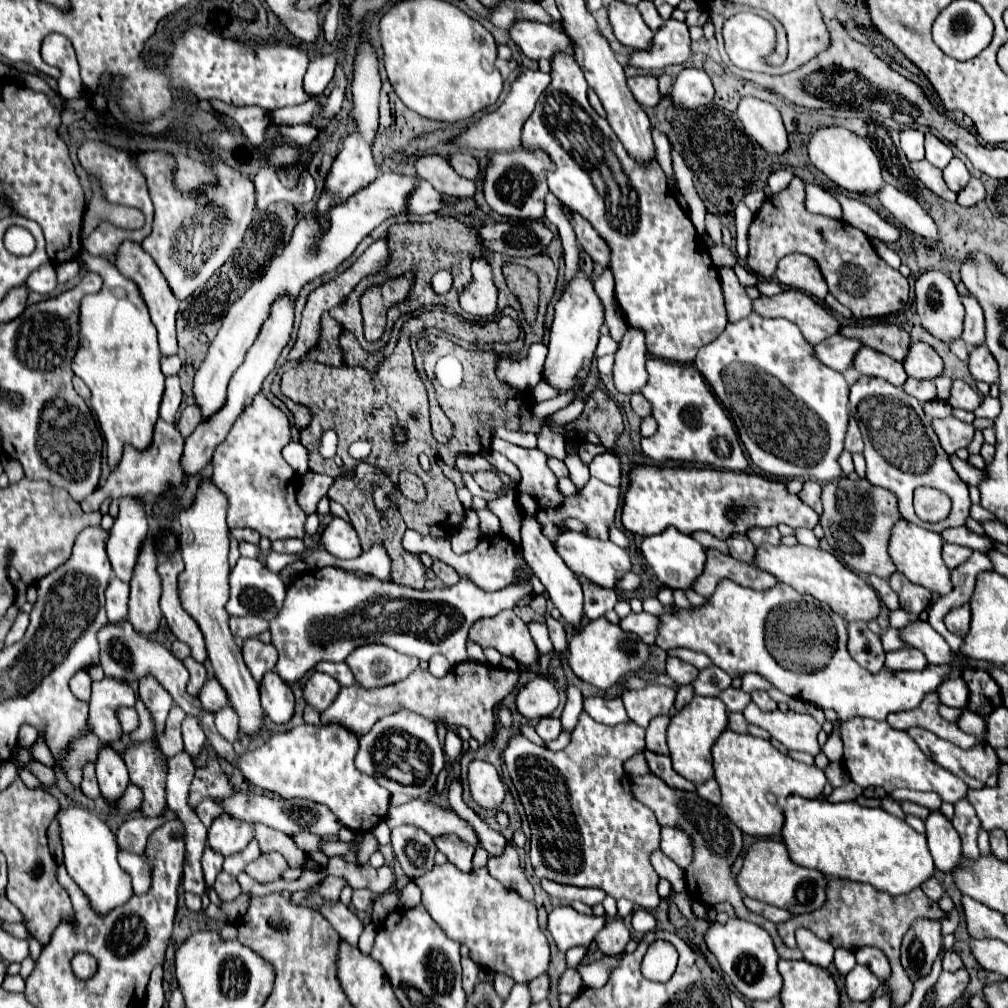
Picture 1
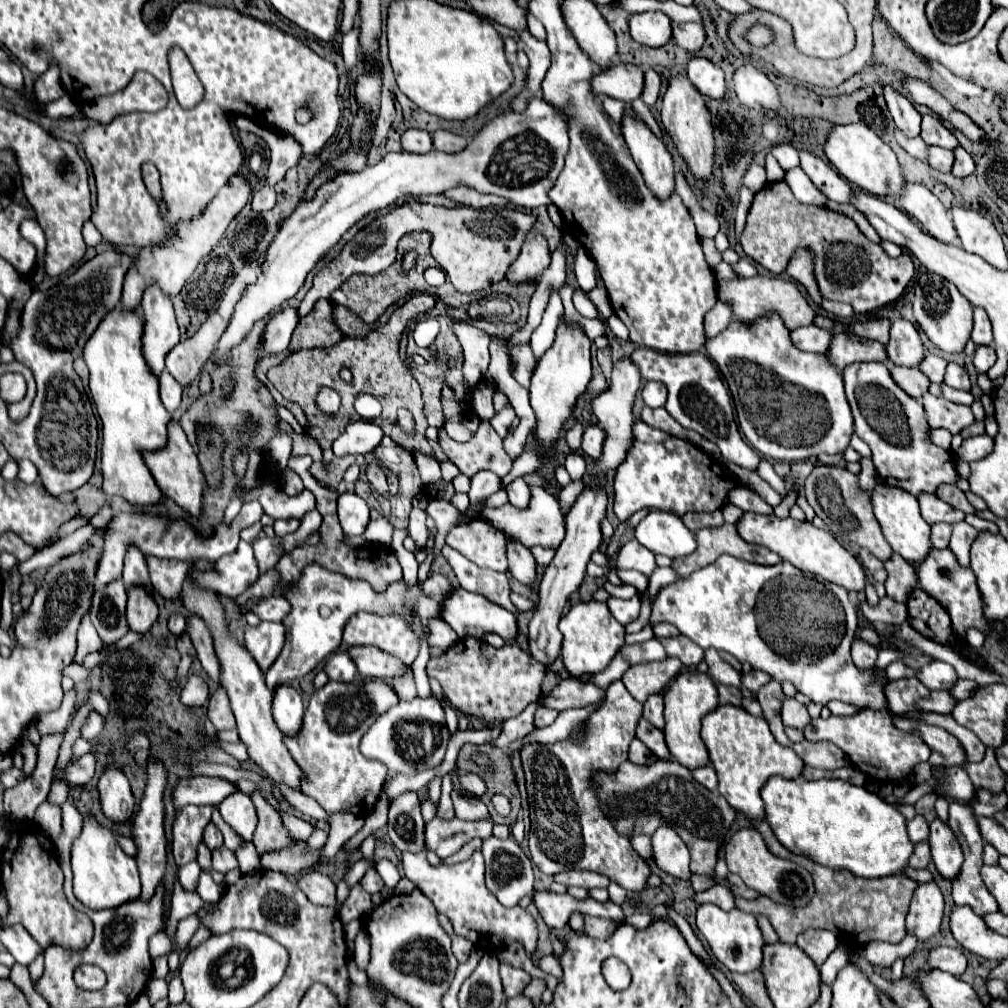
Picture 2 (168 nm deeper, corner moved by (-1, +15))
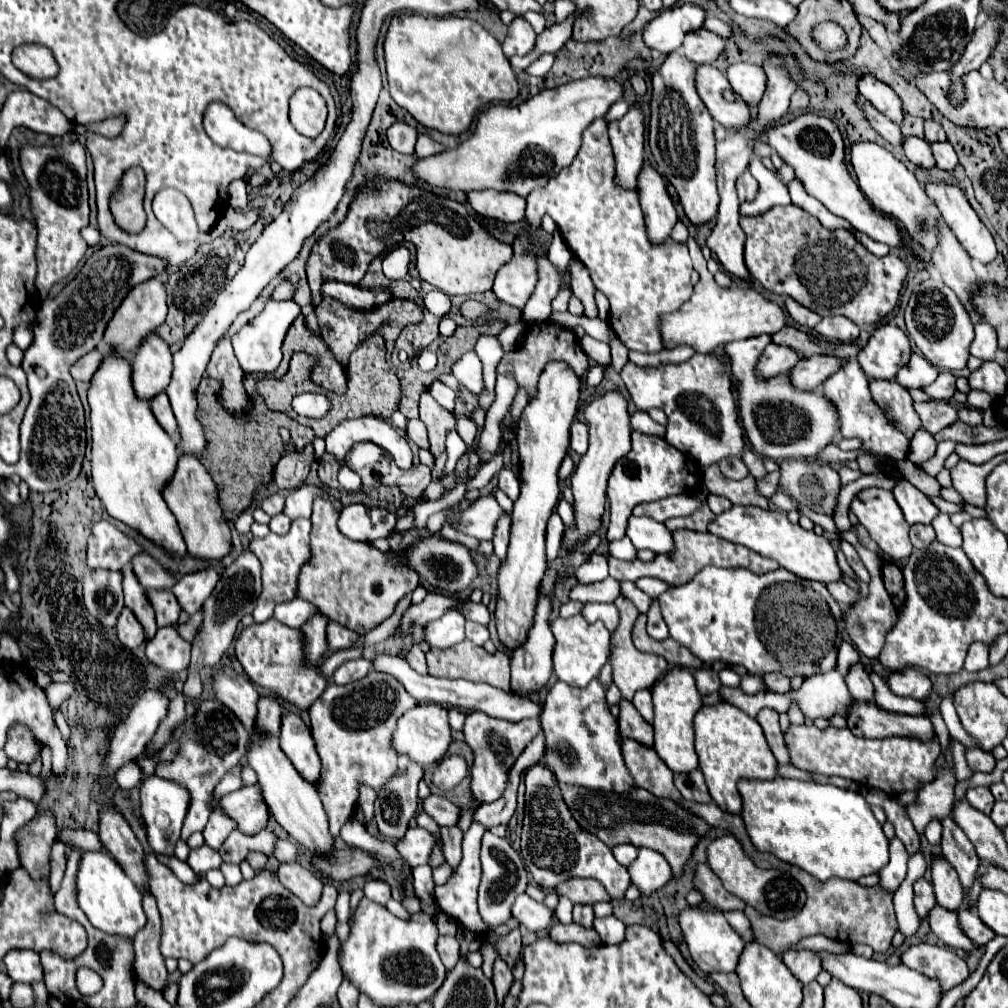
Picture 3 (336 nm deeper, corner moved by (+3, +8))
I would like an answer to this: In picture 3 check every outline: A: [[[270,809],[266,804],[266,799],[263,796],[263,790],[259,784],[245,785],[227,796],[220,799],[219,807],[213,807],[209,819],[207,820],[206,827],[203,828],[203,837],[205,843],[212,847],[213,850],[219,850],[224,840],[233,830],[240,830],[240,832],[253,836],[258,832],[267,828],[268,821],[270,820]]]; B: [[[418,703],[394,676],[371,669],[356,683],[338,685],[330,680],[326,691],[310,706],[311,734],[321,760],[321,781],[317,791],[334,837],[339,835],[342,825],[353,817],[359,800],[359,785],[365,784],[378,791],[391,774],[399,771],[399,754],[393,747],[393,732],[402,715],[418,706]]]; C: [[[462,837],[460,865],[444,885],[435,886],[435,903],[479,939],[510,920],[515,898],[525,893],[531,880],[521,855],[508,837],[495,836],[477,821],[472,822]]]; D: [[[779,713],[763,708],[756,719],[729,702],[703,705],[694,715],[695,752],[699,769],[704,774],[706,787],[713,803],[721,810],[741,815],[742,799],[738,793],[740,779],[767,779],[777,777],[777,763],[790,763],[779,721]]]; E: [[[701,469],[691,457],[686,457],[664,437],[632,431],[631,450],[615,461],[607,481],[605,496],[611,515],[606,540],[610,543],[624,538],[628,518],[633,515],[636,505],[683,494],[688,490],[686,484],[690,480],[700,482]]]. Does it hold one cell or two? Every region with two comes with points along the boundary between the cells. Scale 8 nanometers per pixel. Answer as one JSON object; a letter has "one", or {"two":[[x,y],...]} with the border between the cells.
{"A":{"two":[[218,807],[235,821],[237,829]]},"B":"one","C":{"two":[[487,829],[480,839],[480,882],[477,889],[476,904],[481,920],[489,930]]},"D":{"two":[[756,719],[767,746],[777,762]]},"E":"one"}

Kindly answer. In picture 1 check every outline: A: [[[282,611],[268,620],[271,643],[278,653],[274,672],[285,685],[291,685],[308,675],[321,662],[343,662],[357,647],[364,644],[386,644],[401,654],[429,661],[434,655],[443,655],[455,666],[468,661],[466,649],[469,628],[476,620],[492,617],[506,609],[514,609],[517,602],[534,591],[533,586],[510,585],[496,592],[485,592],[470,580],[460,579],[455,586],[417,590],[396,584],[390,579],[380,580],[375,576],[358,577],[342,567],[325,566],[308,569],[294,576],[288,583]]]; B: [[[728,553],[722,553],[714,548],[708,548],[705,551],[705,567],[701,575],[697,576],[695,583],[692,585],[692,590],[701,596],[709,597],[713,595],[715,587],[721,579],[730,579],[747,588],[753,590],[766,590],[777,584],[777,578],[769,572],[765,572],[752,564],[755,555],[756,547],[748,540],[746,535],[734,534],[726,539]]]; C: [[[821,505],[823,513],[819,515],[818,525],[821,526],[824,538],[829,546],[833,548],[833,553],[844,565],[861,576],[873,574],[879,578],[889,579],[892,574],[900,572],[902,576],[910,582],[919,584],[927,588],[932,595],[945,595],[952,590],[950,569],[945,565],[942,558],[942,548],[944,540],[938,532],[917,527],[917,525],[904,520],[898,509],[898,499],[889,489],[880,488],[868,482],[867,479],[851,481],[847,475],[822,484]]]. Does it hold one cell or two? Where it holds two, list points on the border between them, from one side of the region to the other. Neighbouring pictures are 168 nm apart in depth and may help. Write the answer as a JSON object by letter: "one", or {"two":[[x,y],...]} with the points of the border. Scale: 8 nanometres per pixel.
{"A":"one","B":{"two":[[728,553],[737,559],[751,563]]},"C":{"two":[[902,517],[890,529],[887,545],[887,553],[896,570]]}}

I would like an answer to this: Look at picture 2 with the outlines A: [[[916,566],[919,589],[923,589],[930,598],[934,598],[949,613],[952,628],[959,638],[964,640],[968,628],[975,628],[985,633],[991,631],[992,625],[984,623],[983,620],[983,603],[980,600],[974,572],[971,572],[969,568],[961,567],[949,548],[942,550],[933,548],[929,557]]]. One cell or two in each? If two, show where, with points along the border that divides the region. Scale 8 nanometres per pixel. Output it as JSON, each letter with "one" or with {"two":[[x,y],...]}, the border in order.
{"A":"one"}

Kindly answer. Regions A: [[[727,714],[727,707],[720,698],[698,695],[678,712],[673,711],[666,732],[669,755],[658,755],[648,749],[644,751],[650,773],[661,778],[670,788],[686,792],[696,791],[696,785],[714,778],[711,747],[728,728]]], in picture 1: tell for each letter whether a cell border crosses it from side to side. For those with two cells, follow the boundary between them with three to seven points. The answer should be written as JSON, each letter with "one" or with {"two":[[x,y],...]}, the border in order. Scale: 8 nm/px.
{"A":{"two":[[668,755],[672,767],[695,785]]}}

